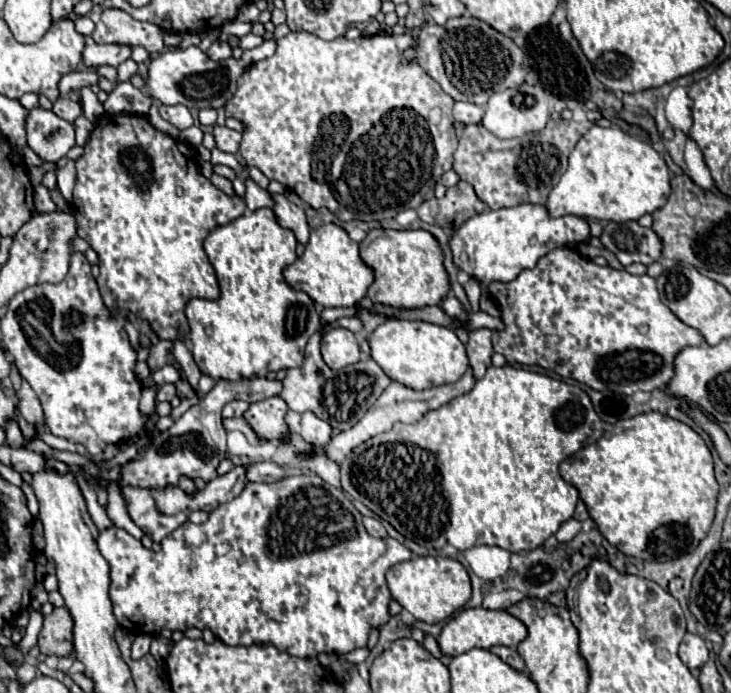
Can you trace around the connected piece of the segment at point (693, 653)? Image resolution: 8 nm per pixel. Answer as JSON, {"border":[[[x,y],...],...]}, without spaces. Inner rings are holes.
{"border":[[[686,633],[680,645],[680,659],[688,669],[702,667],[710,657],[706,641],[694,633]]]}

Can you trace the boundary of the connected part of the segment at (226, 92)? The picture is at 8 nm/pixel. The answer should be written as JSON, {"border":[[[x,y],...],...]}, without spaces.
{"border":[[[264,41],[260,47],[256,49],[248,49],[244,51],[244,55],[238,59],[230,57],[226,61],[212,61],[208,59],[208,55],[198,49],[198,47],[188,47],[188,49],[168,49],[164,53],[160,53],[156,59],[152,59],[150,69],[148,69],[148,91],[152,93],[154,99],[158,99],[164,105],[184,105],[188,109],[204,109],[204,107],[212,107],[212,109],[220,109],[228,103],[228,99],[232,99],[232,95],[236,93],[236,81],[238,77],[258,59],[266,59],[276,51],[276,41]]]}

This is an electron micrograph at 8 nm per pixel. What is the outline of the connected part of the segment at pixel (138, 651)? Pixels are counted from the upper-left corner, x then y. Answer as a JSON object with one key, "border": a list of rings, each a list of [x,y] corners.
{"border":[[[148,635],[136,637],[134,643],[132,643],[132,659],[136,661],[136,659],[144,657],[144,655],[148,653],[148,649],[150,649],[150,637],[148,637]]]}

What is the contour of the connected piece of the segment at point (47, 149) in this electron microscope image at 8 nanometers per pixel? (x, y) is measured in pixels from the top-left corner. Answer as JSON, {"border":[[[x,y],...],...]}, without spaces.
{"border":[[[42,107],[30,111],[26,131],[28,131],[28,145],[44,161],[58,163],[68,153],[68,149],[76,145],[72,123],[60,119],[58,115]]]}

